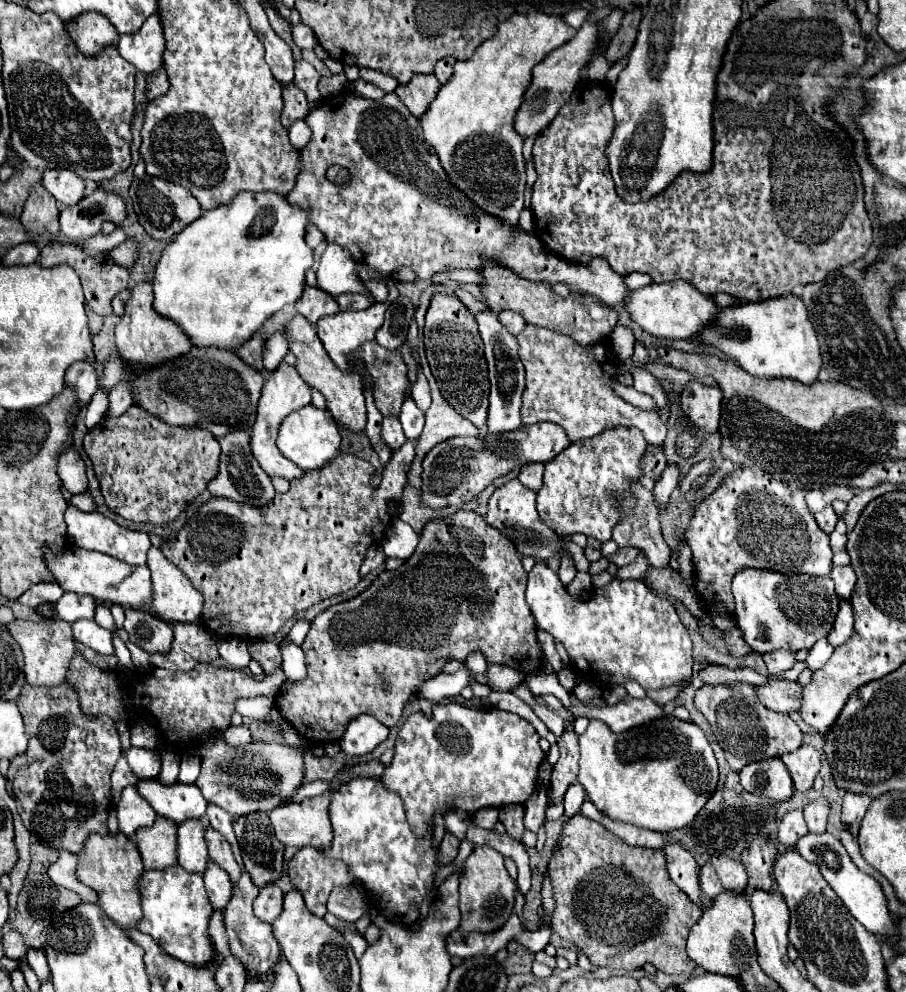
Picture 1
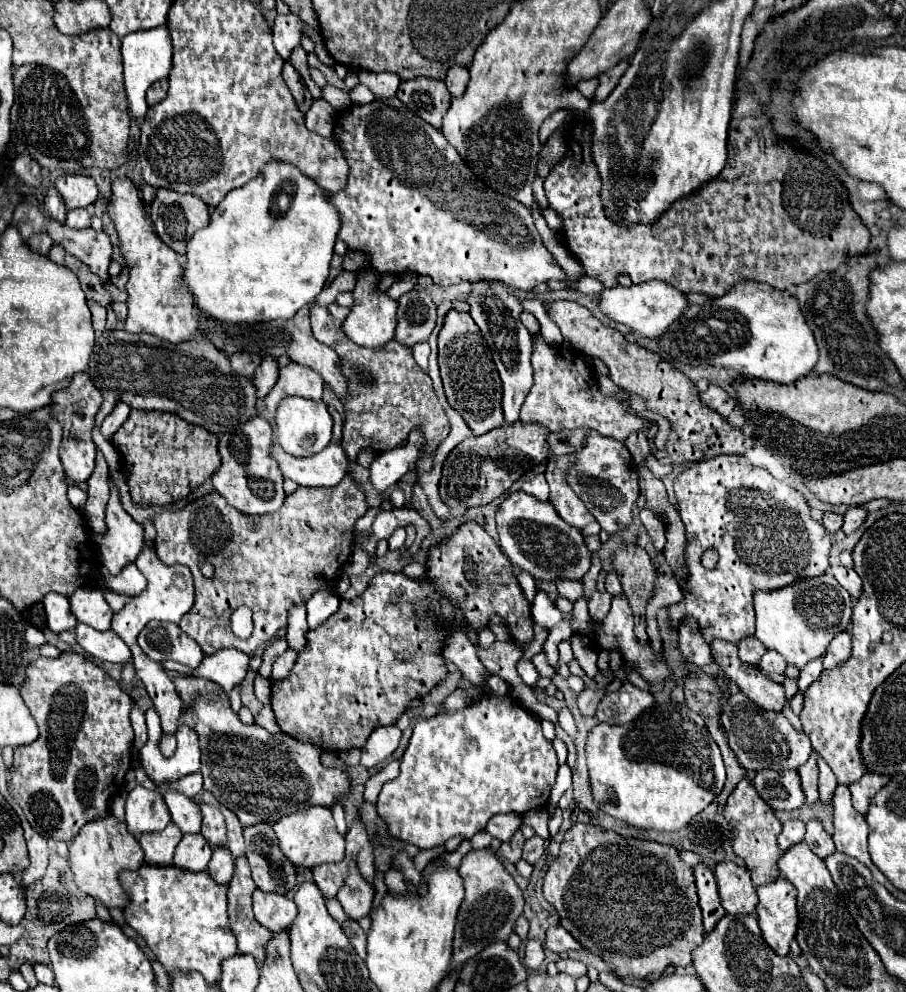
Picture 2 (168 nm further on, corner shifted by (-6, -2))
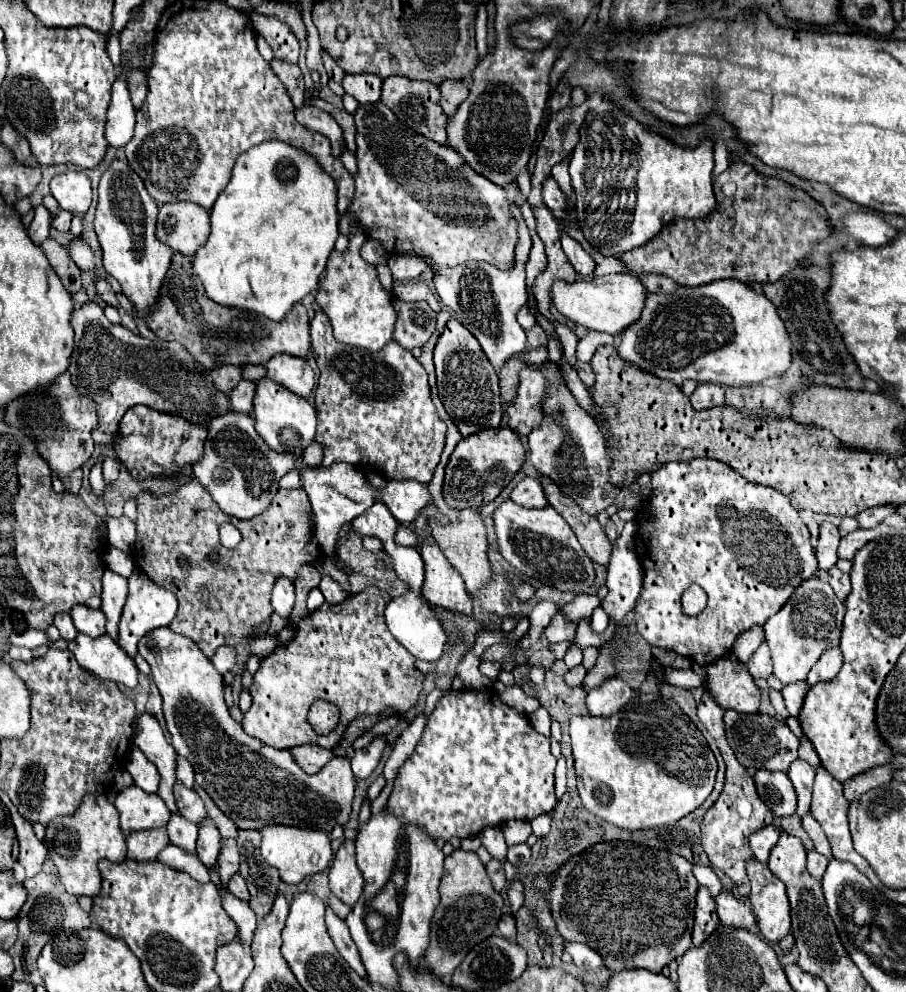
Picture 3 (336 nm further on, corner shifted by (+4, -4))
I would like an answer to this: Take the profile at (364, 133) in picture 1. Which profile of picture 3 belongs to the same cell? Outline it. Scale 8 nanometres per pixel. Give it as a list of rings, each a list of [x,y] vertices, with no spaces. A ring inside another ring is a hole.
[[[382,102],[372,104],[372,106],[360,106],[356,116],[354,116],[354,122],[356,122],[356,128],[358,128],[358,134],[356,134],[358,174],[354,176],[354,180],[356,180],[356,194],[354,194],[354,200],[352,200],[352,208],[348,210],[348,216],[340,216],[340,232],[342,234],[348,234],[350,218],[356,216],[360,220],[362,230],[370,238],[382,242],[382,246],[386,248],[388,254],[416,254],[416,256],[424,258],[428,262],[428,266],[456,266],[456,264],[464,264],[464,262],[490,262],[496,268],[504,268],[504,270],[514,268],[514,246],[516,246],[518,234],[516,234],[516,222],[514,222],[514,218],[510,214],[510,204],[506,200],[506,192],[504,192],[502,186],[496,186],[488,178],[484,178],[478,172],[474,172],[454,148],[436,144],[434,140],[428,140],[428,138],[412,132],[410,128],[404,128],[404,124],[400,124],[396,120],[396,116],[390,112],[390,108],[386,108]]]

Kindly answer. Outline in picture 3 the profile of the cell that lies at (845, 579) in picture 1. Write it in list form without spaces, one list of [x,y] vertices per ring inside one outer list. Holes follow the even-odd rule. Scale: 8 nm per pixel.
[[[836,566],[828,570],[828,584],[834,588],[836,596],[838,596],[842,602],[844,602],[846,596],[850,594],[850,576],[844,574],[844,572],[840,572]]]

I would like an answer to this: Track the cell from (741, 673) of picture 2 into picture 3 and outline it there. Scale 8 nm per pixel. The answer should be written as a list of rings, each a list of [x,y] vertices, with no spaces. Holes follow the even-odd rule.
[[[732,654],[706,666],[708,692],[724,710],[754,714],[760,708],[760,688],[748,674],[746,664]]]

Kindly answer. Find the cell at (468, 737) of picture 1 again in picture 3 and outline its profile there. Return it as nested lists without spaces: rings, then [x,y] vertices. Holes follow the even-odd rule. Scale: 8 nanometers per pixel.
[[[494,688],[458,690],[454,696],[448,694],[438,700],[414,754],[400,768],[386,806],[400,820],[422,824],[434,838],[470,838],[506,820],[532,822],[536,816],[552,812],[558,802],[554,794],[554,768],[556,758],[550,752],[550,740],[530,726],[526,714],[506,706]]]

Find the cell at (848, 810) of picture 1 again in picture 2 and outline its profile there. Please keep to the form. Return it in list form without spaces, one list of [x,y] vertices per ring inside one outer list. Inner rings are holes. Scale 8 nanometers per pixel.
[[[864,774],[858,782],[850,784],[850,792],[852,792],[852,802],[854,808],[864,816],[868,812],[870,800],[878,794],[878,790],[888,782],[888,778],[882,778],[878,774]]]

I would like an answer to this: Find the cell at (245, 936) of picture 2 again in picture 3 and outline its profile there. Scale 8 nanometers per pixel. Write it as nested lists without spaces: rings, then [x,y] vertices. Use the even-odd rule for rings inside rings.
[[[228,838],[228,840],[222,842],[222,850],[220,850],[220,856],[218,856],[218,870],[220,870],[222,884],[226,886],[228,880],[232,878],[232,874],[238,870],[236,838]]]

